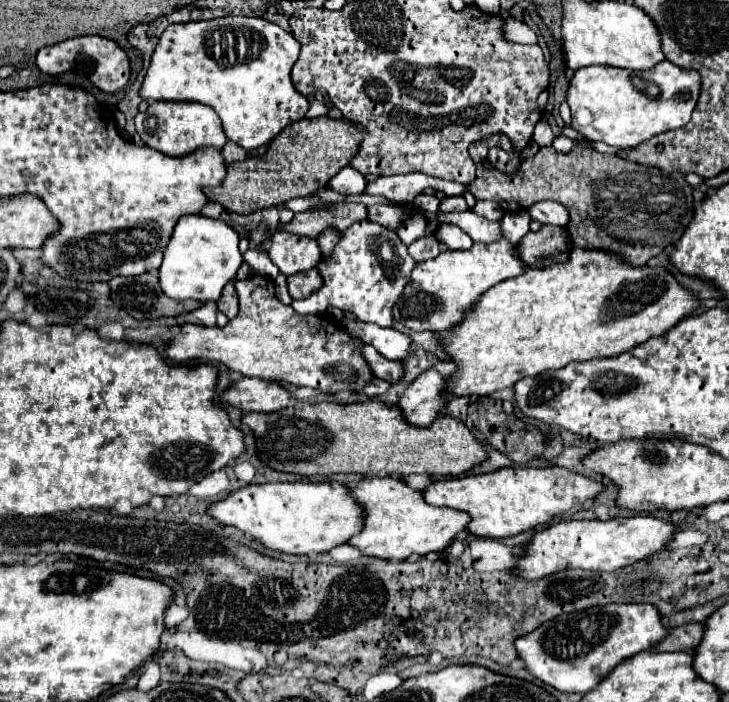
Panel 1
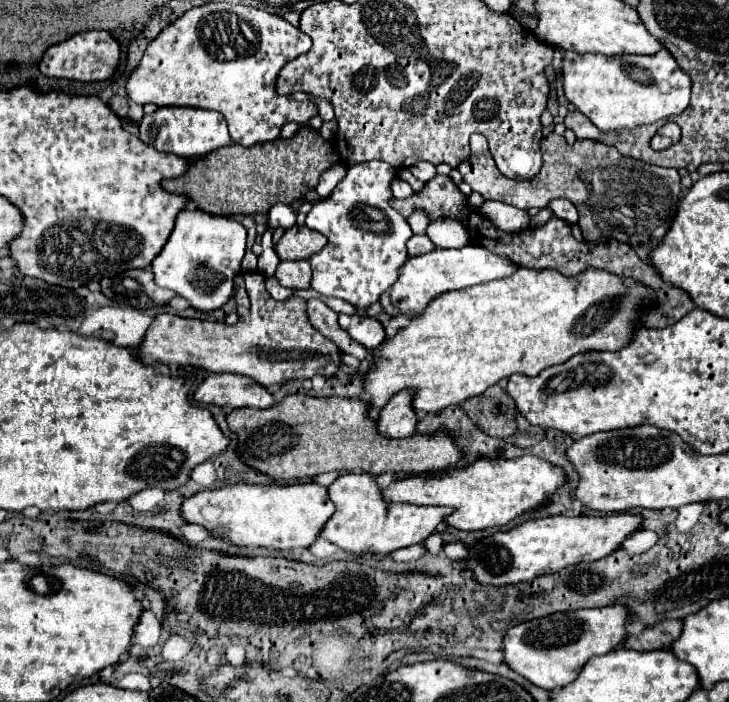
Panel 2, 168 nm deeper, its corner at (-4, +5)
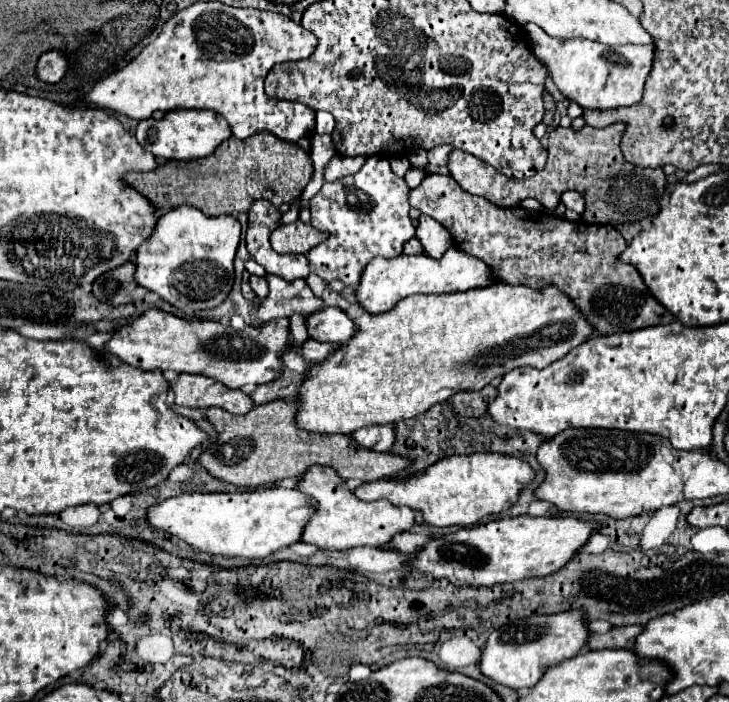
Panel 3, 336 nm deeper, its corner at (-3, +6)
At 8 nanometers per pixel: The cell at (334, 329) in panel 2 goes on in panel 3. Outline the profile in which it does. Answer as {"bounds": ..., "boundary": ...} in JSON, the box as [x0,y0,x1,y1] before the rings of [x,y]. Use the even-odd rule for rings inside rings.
{"bounds":[256,276,324,324],"boundary":[[[268,276],[268,296],[260,302],[256,320],[260,324],[276,320],[276,318],[290,318],[290,314],[298,312],[304,318],[314,310],[322,310],[324,302],[312,294],[306,280],[286,282],[278,276]]]}

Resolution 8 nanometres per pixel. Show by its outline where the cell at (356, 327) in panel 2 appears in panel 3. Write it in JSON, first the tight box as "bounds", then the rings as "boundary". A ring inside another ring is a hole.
{"bounds":[306,306,354,344],"boundary":[[[326,306],[306,318],[306,330],[312,340],[342,344],[354,334],[354,322],[336,306]]]}

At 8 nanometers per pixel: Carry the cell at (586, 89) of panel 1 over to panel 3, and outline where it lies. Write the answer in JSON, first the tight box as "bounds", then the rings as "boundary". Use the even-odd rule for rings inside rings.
{"bounds":[526,24,654,110],"boundary":[[[526,24],[530,48],[538,62],[542,62],[554,80],[556,88],[568,98],[580,104],[584,110],[606,110],[618,106],[632,106],[642,100],[646,74],[654,60],[654,46],[606,46],[594,40],[558,40],[550,38],[534,24]]]}

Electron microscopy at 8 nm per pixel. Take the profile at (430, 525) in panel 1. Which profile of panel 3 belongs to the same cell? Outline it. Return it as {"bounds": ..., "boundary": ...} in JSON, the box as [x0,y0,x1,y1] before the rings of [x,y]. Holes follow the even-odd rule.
{"bounds":[296,466,416,550],"boundary":[[[308,466],[296,486],[302,494],[316,500],[316,510],[302,532],[302,542],[314,544],[320,550],[348,550],[354,546],[380,546],[394,534],[408,530],[416,516],[408,506],[394,506],[388,500],[362,502],[352,496],[352,490],[330,466]]]}

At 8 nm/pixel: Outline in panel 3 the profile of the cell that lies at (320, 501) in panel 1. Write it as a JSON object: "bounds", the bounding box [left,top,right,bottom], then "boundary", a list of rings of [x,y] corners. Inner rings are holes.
{"bounds":[146,488,314,558],"boundary":[[[258,488],[232,494],[182,494],[146,510],[150,528],[168,532],[196,552],[226,558],[266,558],[272,552],[300,540],[306,518],[314,514],[314,502],[298,490]]]}

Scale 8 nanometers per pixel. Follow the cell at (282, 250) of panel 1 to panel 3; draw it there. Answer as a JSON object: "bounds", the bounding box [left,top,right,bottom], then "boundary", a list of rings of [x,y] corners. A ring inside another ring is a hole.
{"bounds":[270,220,326,254],"boundary":[[[296,220],[292,224],[278,226],[270,236],[270,244],[278,254],[306,254],[310,248],[324,242],[326,238],[326,232],[320,232],[312,224]]]}

